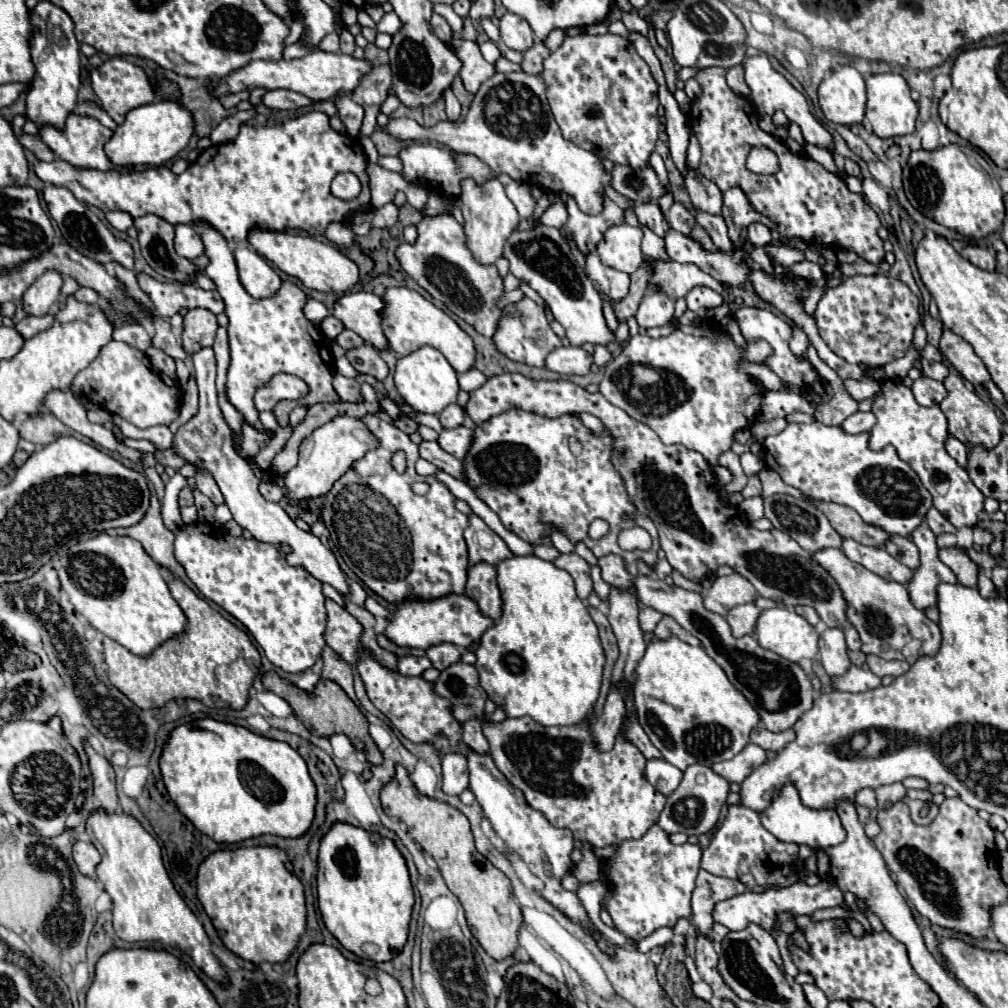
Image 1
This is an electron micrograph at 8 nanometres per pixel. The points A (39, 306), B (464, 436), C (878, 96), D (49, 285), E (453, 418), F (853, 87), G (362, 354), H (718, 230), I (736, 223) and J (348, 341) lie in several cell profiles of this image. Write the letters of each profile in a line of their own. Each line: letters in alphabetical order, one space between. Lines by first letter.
A D
B
C
E
F
G
H
I
J

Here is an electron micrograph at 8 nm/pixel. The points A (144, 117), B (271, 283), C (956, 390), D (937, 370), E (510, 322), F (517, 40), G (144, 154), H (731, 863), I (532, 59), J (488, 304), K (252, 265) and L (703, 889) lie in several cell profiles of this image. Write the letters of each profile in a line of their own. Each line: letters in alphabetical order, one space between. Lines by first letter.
A G
B K
C
D
E
F
H
I
J
L

